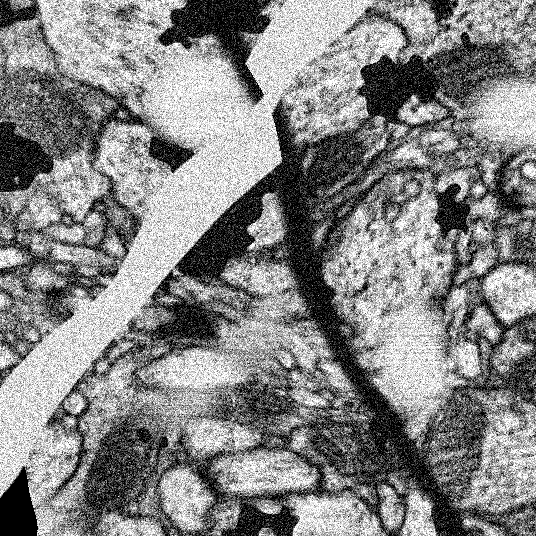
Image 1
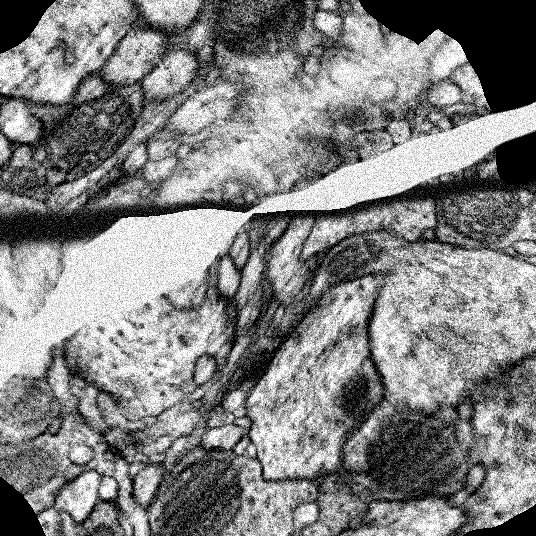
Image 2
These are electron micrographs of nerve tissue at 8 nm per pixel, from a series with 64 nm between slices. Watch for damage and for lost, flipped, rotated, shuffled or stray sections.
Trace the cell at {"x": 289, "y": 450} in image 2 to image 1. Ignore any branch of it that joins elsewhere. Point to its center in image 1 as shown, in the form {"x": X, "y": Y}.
{"x": 325, "y": 78}

